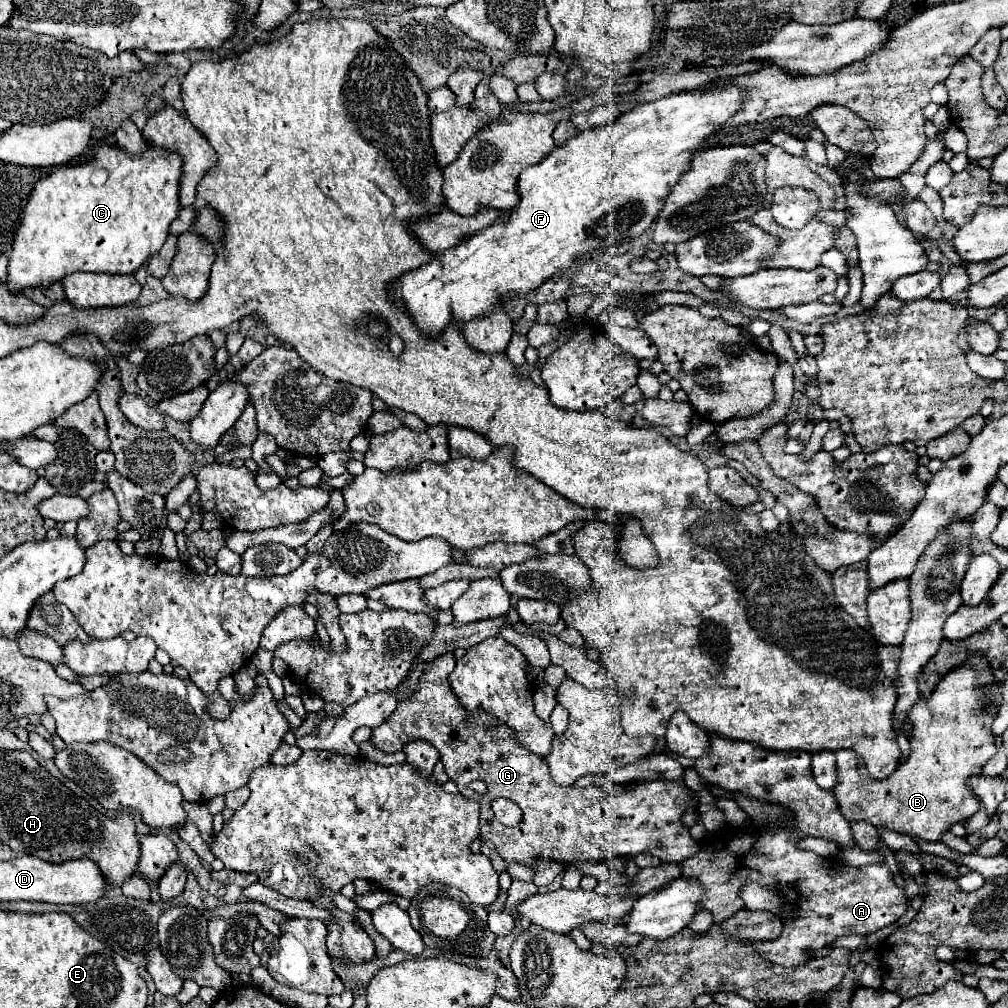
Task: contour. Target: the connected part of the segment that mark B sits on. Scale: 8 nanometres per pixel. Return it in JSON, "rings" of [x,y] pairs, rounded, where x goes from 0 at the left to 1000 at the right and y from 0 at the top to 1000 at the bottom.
{"rings":[[[966,650],[966,652],[962,652],[960,658],[956,658],[954,662],[948,662],[946,666],[938,668],[937,674],[935,674],[935,676],[929,680],[929,684],[925,686],[923,693],[921,693],[921,695],[913,693],[913,695],[903,703],[903,713],[907,713],[907,729],[903,731],[903,741],[905,741],[903,751],[901,751],[901,755],[899,755],[897,759],[891,759],[891,763],[885,767],[885,771],[881,771],[881,773],[877,773],[877,775],[865,773],[865,771],[861,769],[859,761],[855,761],[855,759],[851,761],[851,749],[847,749],[847,747],[837,749],[837,745],[829,745],[829,769],[831,769],[831,777],[827,779],[825,787],[827,787],[829,795],[831,795],[831,801],[833,801],[835,811],[837,811],[839,814],[843,814],[843,816],[847,816],[847,814],[861,814],[861,816],[865,816],[867,820],[877,820],[877,822],[889,824],[889,826],[893,826],[893,828],[901,828],[901,830],[905,830],[905,832],[915,832],[915,834],[919,834],[919,836],[931,836],[931,834],[935,834],[935,828],[937,828],[938,824],[942,824],[942,820],[944,820],[946,816],[954,816],[954,814],[962,813],[962,811],[972,803],[972,799],[970,799],[970,793],[966,791],[966,787],[960,783],[960,771],[962,771],[964,767],[972,767],[974,761],[988,749],[988,739],[986,739],[986,731],[982,729],[982,721],[984,721],[986,709],[990,707],[990,697],[994,695],[994,684],[992,684],[992,682],[994,682],[994,680],[986,676],[986,670],[984,670],[984,666],[982,666],[982,658],[978,658],[974,650]]]}

